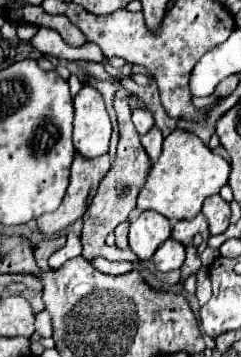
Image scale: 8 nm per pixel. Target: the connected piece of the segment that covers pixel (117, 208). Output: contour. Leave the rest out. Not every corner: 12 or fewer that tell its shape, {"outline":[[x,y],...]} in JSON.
{"outline":[[125,99],[117,156],[83,214],[83,258],[141,262],[105,236],[127,222],[151,160]]}

